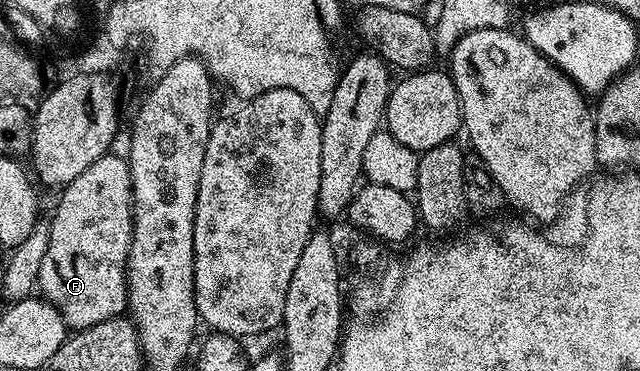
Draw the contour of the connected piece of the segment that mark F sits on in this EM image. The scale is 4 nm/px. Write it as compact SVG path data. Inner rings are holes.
M107 153L92 161L80 177L61 188L54 216L48 219L50 236L48 251L40 264L37 290L41 298L51 303L62 315L67 328L83 331L100 321L119 318L127 310L126 305L126 262L132 245L134 228L134 194L130 164L115 153Z

